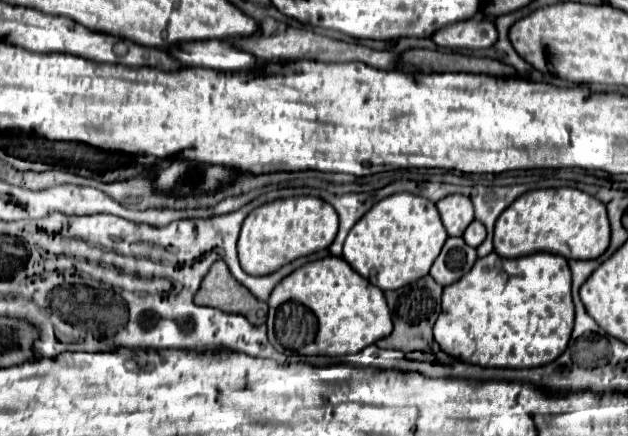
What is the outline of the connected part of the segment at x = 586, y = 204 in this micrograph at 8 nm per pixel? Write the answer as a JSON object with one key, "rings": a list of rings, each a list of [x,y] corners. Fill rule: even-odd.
{"rings":[[[536,189],[524,193],[508,207],[494,229],[494,251],[500,257],[516,259],[530,253],[554,253],[566,259],[598,259],[610,245],[610,223],[604,203],[592,195],[572,189]]]}

